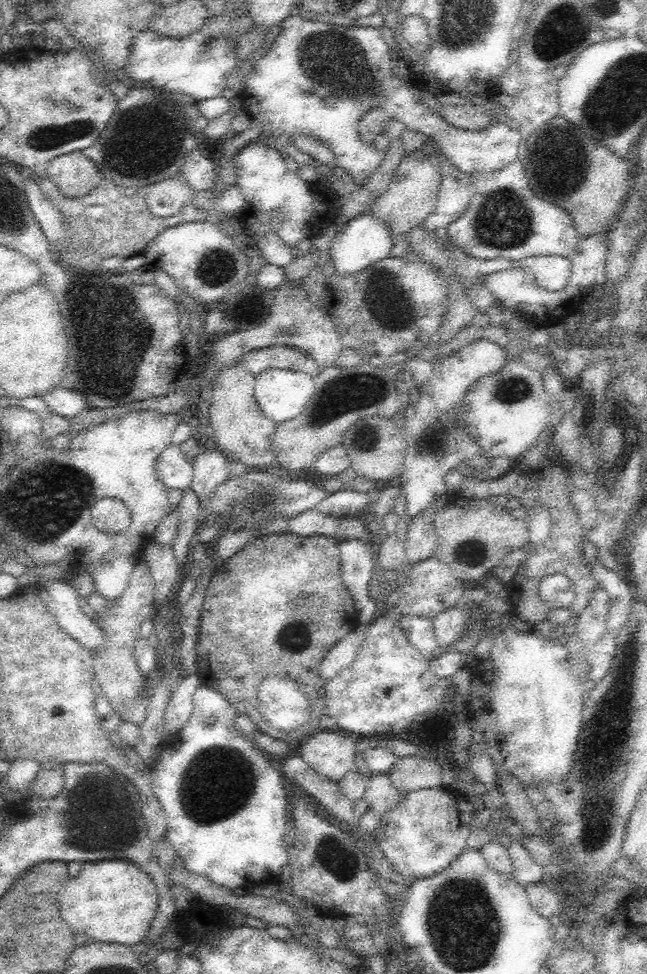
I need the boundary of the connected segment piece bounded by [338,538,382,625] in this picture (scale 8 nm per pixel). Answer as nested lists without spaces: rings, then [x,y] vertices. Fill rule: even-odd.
[[[350,538],[341,541],[338,547],[341,577],[354,599],[358,622],[367,625],[382,607],[382,603],[376,602],[368,593],[374,586],[371,579],[375,565],[372,559],[374,546],[375,544]]]

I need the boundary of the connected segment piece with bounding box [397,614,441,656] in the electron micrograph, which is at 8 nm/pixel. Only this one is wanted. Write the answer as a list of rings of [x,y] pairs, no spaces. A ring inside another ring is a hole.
[[[402,614],[397,621],[418,652],[425,656],[432,656],[434,652],[441,651],[439,644],[435,641],[431,618]]]

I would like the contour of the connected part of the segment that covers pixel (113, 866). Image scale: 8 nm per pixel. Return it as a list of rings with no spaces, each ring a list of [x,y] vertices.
[[[97,860],[83,862],[78,876],[70,876],[62,887],[59,903],[66,924],[70,924],[78,936],[86,936],[87,943],[96,941],[131,947],[150,930],[158,899],[156,883],[135,864],[124,860]]]

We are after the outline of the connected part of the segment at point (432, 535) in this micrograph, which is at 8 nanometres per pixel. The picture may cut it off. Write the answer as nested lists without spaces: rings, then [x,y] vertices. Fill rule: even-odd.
[[[423,512],[409,521],[404,541],[407,561],[410,564],[415,565],[430,558],[438,546],[439,536],[430,514]]]

